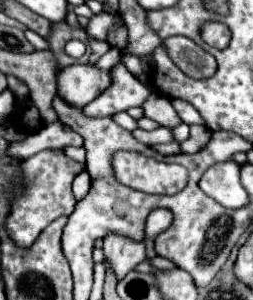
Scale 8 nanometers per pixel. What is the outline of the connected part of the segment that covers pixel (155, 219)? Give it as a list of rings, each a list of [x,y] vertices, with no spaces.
[[[154,209],[154,211],[148,215],[144,240],[148,258],[154,258],[157,255],[154,250],[154,237],[156,237],[156,233],[166,230],[166,227],[170,225],[170,217],[172,217],[172,215],[170,215],[168,209]]]

